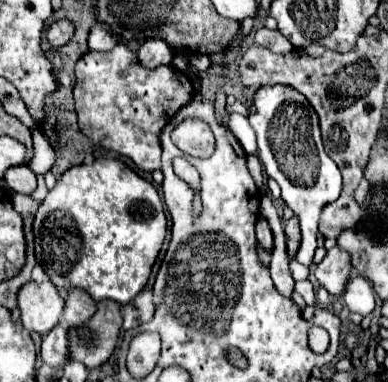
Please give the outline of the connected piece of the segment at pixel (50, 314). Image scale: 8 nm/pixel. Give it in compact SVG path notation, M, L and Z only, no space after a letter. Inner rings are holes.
M28 281L18 291L18 309L22 313L20 321L28 331L46 335L62 317L62 307L64 297L50 281Z

